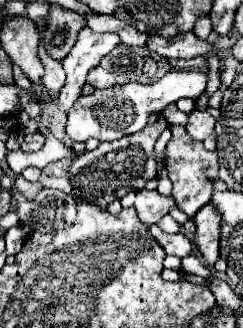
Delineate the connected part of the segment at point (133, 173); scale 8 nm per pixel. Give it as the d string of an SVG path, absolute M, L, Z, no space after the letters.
M153 113L149 117L149 123L139 133L121 137L117 141L105 141L99 143L97 149L87 151L69 163L69 183L73 187L75 201L85 199L87 203L93 203L97 207L107 207L109 203L125 197L131 191L141 191L147 181L155 179L157 175L157 161L155 161L155 143L163 129L167 127L167 121L161 113Z

